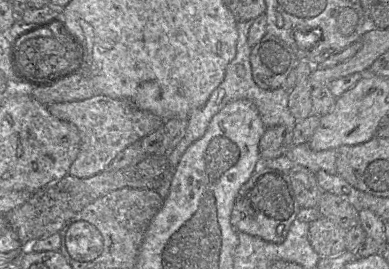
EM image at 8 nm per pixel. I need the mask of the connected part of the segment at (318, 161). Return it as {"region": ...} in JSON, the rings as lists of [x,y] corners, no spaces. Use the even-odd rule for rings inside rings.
{"region":[[[305,143],[293,145],[287,155],[294,164],[304,166],[313,173],[323,170],[329,174],[337,174],[335,150],[315,151]]]}

